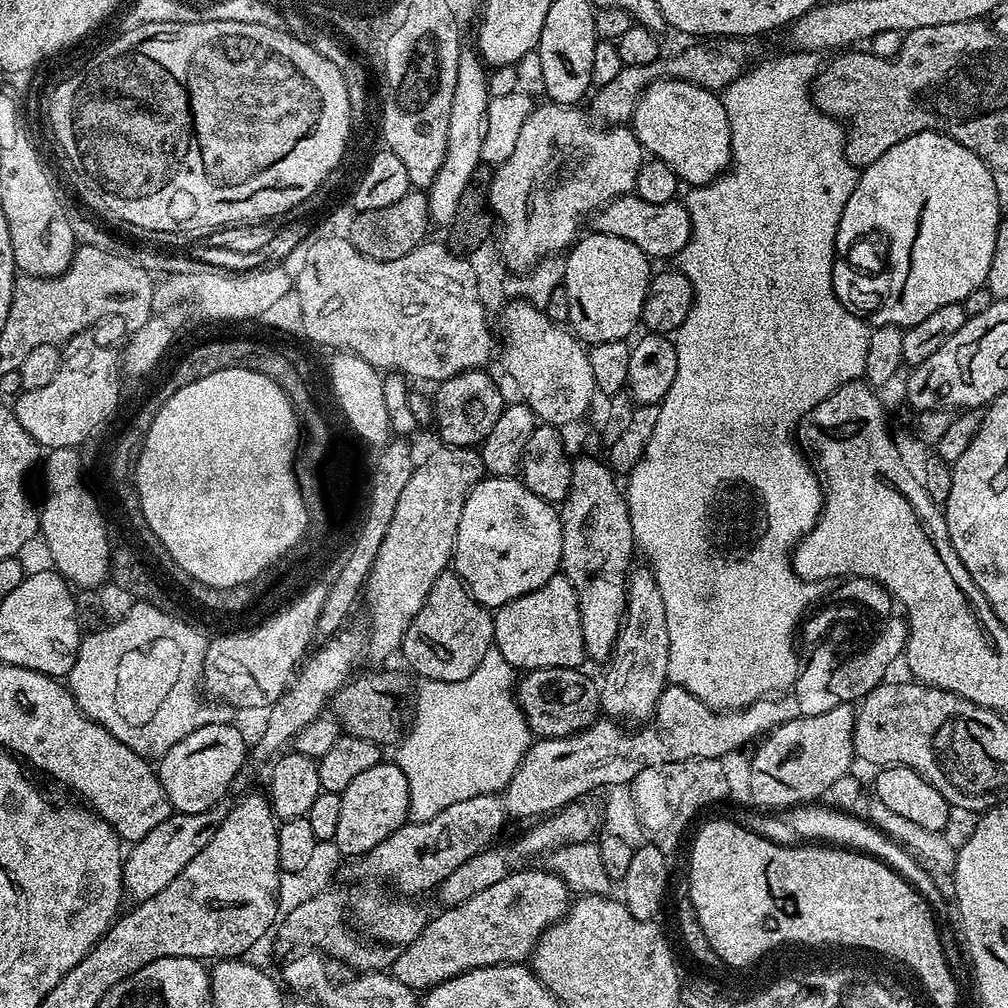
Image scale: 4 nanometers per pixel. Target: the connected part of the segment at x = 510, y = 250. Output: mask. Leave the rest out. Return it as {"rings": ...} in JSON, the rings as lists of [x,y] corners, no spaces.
{"rings":[[[540,103],[533,107],[530,118],[526,118],[510,158],[493,171],[488,191],[488,202],[498,221],[504,264],[513,268],[511,271],[516,274],[527,273],[544,257],[555,256],[571,248],[581,231],[580,219],[584,215],[585,219],[617,196],[629,195],[635,189],[638,170],[646,159],[644,148],[631,127],[601,126],[580,106]]]}

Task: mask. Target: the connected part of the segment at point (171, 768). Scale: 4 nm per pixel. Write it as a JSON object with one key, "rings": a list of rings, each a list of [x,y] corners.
{"rings":[[[231,722],[222,724],[207,724],[182,738],[165,756],[159,757],[158,775],[160,785],[166,794],[166,798],[172,803],[173,809],[177,812],[186,814],[198,814],[210,810],[216,804],[225,799],[224,795],[228,792],[228,787],[240,776],[240,768],[246,762],[246,744],[244,748],[244,736],[235,728]]]}

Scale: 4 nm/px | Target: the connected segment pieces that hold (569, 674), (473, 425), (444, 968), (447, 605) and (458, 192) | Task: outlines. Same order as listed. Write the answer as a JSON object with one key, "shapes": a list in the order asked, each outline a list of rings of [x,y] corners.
{"shapes":[[[[533,668],[518,680],[520,709],[528,720],[533,737],[549,740],[573,736],[588,728],[601,715],[600,684],[580,668]]],[[[469,370],[443,381],[434,392],[436,406],[435,427],[440,427],[440,436],[445,445],[454,448],[470,448],[479,445],[481,440],[490,434],[494,422],[502,414],[506,399],[500,388],[487,376],[484,370]]],[[[551,870],[528,871],[511,872],[502,882],[474,894],[474,898],[437,911],[422,934],[398,954],[391,976],[411,988],[427,990],[475,968],[527,961],[538,938],[564,917],[570,903],[570,889],[562,877]]],[[[455,571],[438,574],[434,586],[430,586],[430,594],[426,594],[426,602],[422,602],[422,610],[418,610],[404,635],[402,657],[409,664],[407,667],[426,680],[462,682],[470,678],[478,662],[494,647],[492,618],[493,613],[468,593],[468,587]]],[[[461,51],[458,58],[458,78],[454,82],[454,98],[450,102],[450,130],[446,130],[446,152],[434,182],[426,189],[428,215],[433,225],[451,225],[458,210],[458,198],[462,198],[466,182],[470,182],[474,170],[482,163],[480,155],[489,99],[488,72],[484,61],[475,51]]]]}

